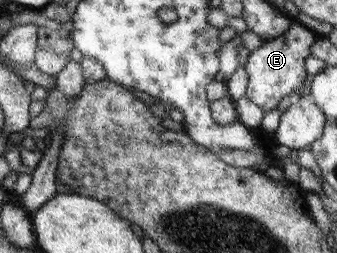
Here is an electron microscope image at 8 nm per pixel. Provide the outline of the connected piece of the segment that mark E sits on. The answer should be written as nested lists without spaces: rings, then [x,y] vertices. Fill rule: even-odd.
[[[298,20],[291,22],[290,28],[279,37],[269,40],[263,39],[259,48],[251,51],[248,62],[241,65],[248,77],[246,96],[265,112],[277,110],[277,105],[283,97],[296,97],[295,91],[303,87],[310,80],[305,69],[305,62],[310,55],[310,45],[319,35]]]

